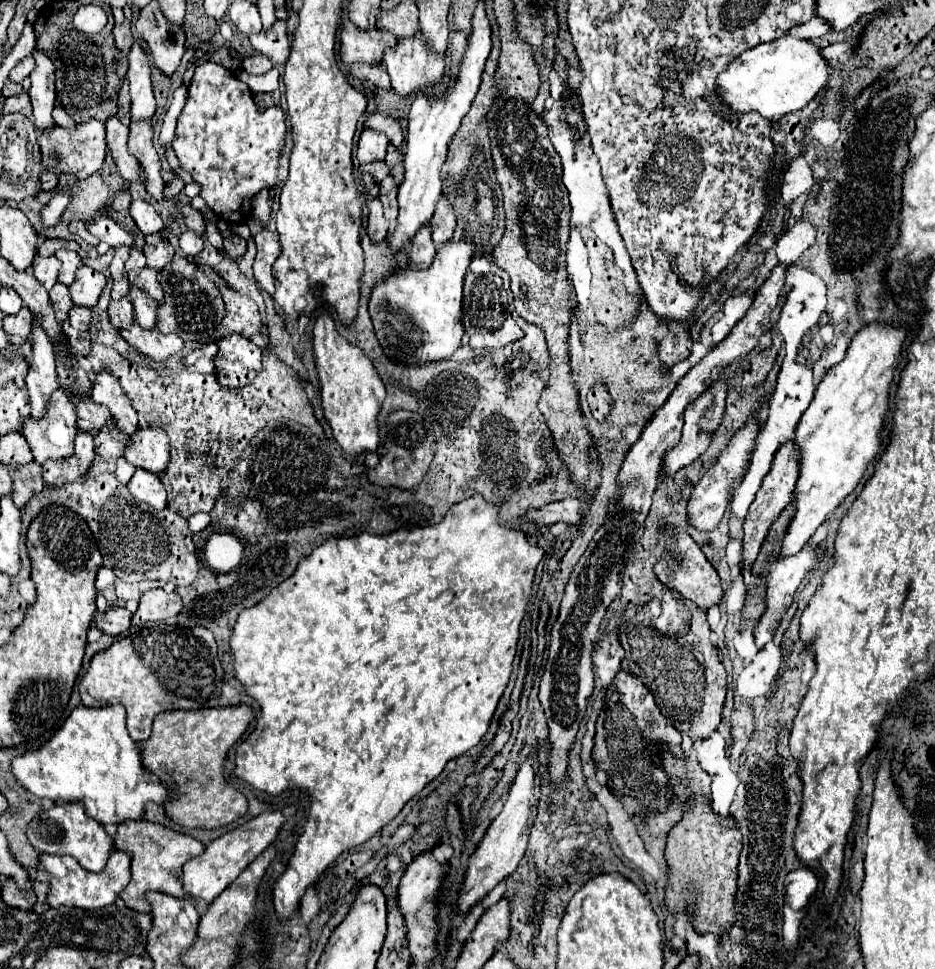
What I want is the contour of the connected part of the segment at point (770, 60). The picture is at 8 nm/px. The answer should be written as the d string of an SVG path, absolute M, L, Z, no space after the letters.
M781 36L773 42L745 50L717 76L719 100L733 112L759 112L767 120L801 110L827 84L829 64L811 40Z

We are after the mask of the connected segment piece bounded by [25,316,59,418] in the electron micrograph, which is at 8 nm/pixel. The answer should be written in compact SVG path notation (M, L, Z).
M33 316L33 328L31 328L31 362L29 372L25 376L29 396L31 396L31 416L41 418L45 414L47 400L51 392L59 388L57 372L55 372L55 354L53 354L53 342L45 334L39 316Z

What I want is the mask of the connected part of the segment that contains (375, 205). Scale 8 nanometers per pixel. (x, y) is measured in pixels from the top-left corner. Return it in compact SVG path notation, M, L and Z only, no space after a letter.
M379 198L369 202L369 224L367 224L367 234L371 236L371 240L381 242L387 236L389 230L389 222L383 216L383 208Z

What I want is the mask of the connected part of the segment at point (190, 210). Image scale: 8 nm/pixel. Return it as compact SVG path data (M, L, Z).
M181 202L177 204L177 208L181 210L183 222L185 222L187 228L191 228L191 230L197 232L197 234L203 234L203 232L205 232L205 222L203 222L199 210L195 210L191 204L181 204Z

